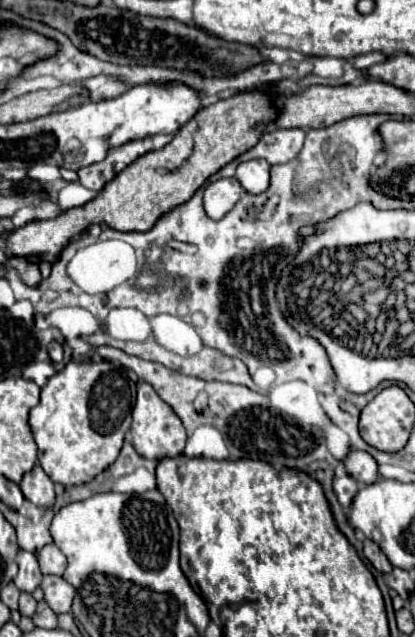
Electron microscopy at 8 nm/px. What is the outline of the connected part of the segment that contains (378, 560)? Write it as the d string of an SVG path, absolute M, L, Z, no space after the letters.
M365 540L365 548L363 548L363 554L367 556L367 560L379 570L379 572L391 572L393 570L393 566L391 566L391 562L387 560L387 556L381 552L381 548L375 544L375 542L371 542L371 540Z

